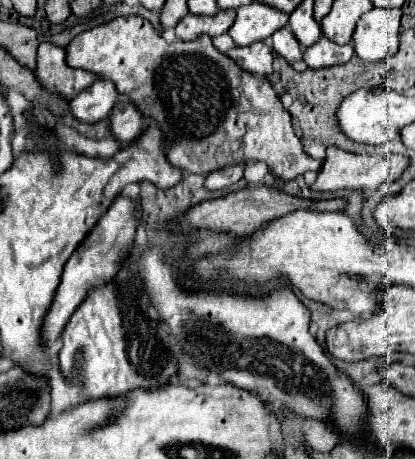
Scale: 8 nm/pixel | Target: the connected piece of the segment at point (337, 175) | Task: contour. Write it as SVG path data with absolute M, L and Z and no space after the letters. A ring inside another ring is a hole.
M327 148L317 180L309 186L317 192L335 190L377 190L389 178L389 162L379 156L351 154L341 148Z

